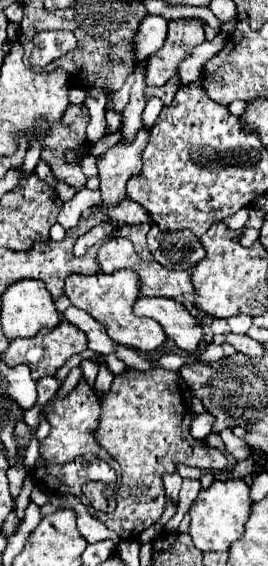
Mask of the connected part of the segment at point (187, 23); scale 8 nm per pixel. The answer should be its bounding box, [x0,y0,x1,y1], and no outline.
[147,19,205,85]

